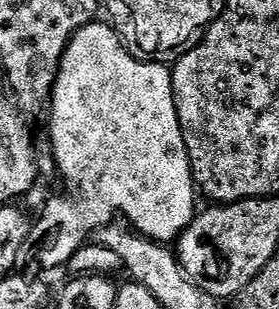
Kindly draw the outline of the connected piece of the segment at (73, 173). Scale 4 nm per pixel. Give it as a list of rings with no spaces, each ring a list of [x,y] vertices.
[[[101,24],[84,25],[69,40],[53,84],[48,106],[49,137],[53,140],[51,152],[57,163],[57,173],[73,184],[73,194],[51,198],[45,214],[35,221],[35,227],[30,228],[31,253],[33,249],[38,263],[45,269],[68,266],[71,255],[75,255],[75,251],[79,251],[79,247],[86,244],[101,226],[110,224],[115,215],[120,215],[138,233],[152,241],[173,243],[192,223],[198,208],[199,193],[193,184],[187,143],[183,143],[183,131],[175,111],[170,66],[138,61],[126,49],[112,24]]]

